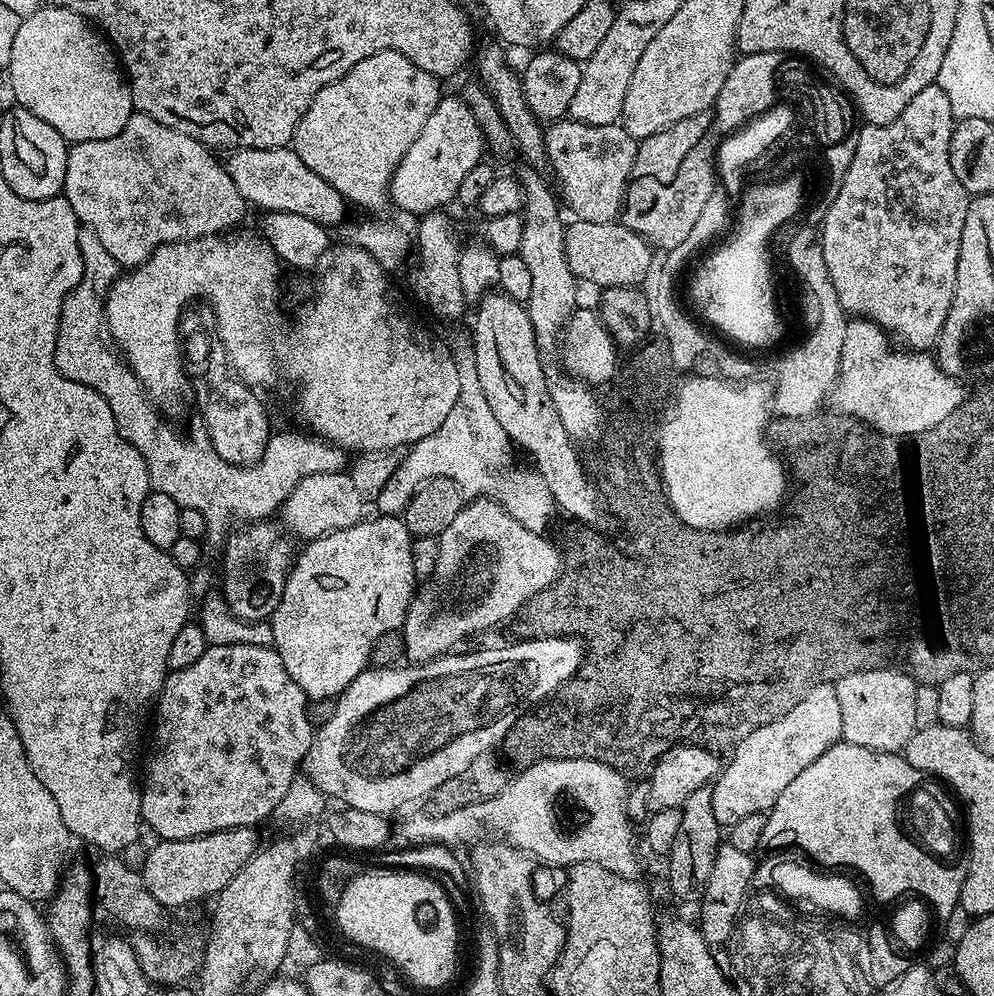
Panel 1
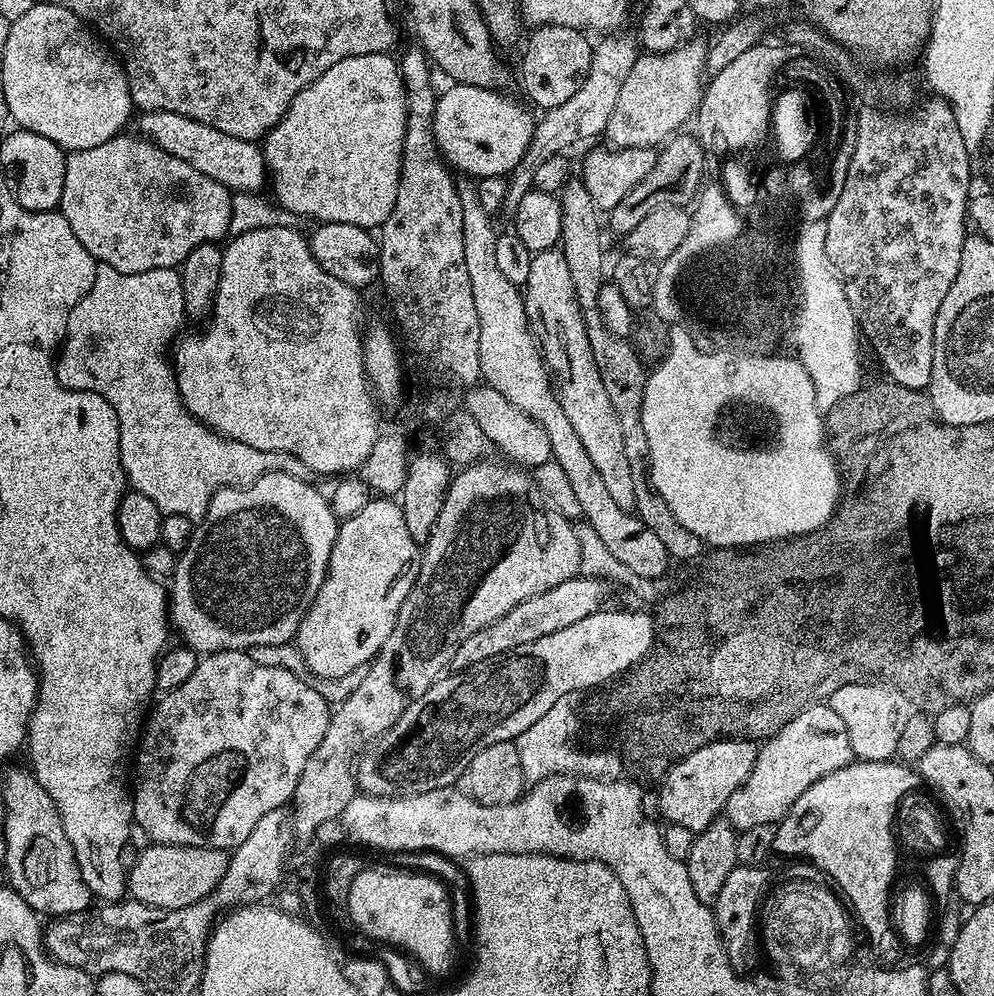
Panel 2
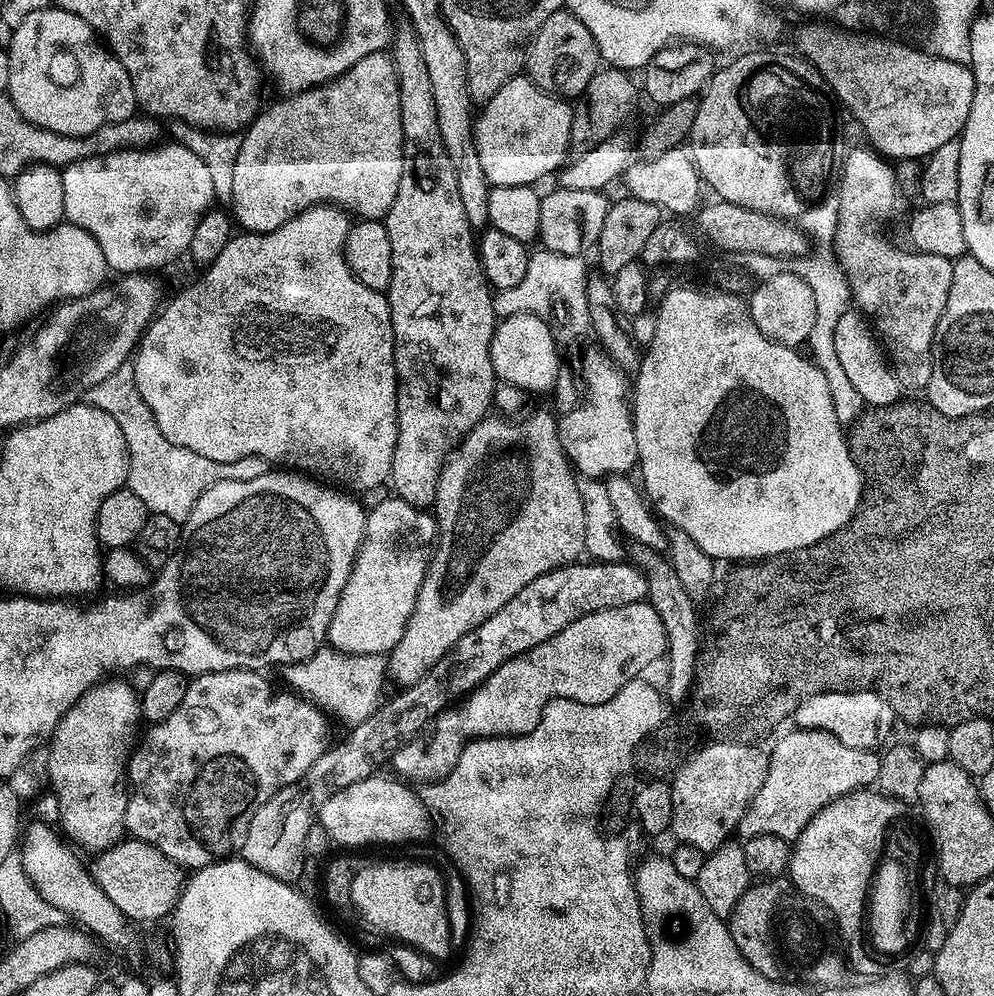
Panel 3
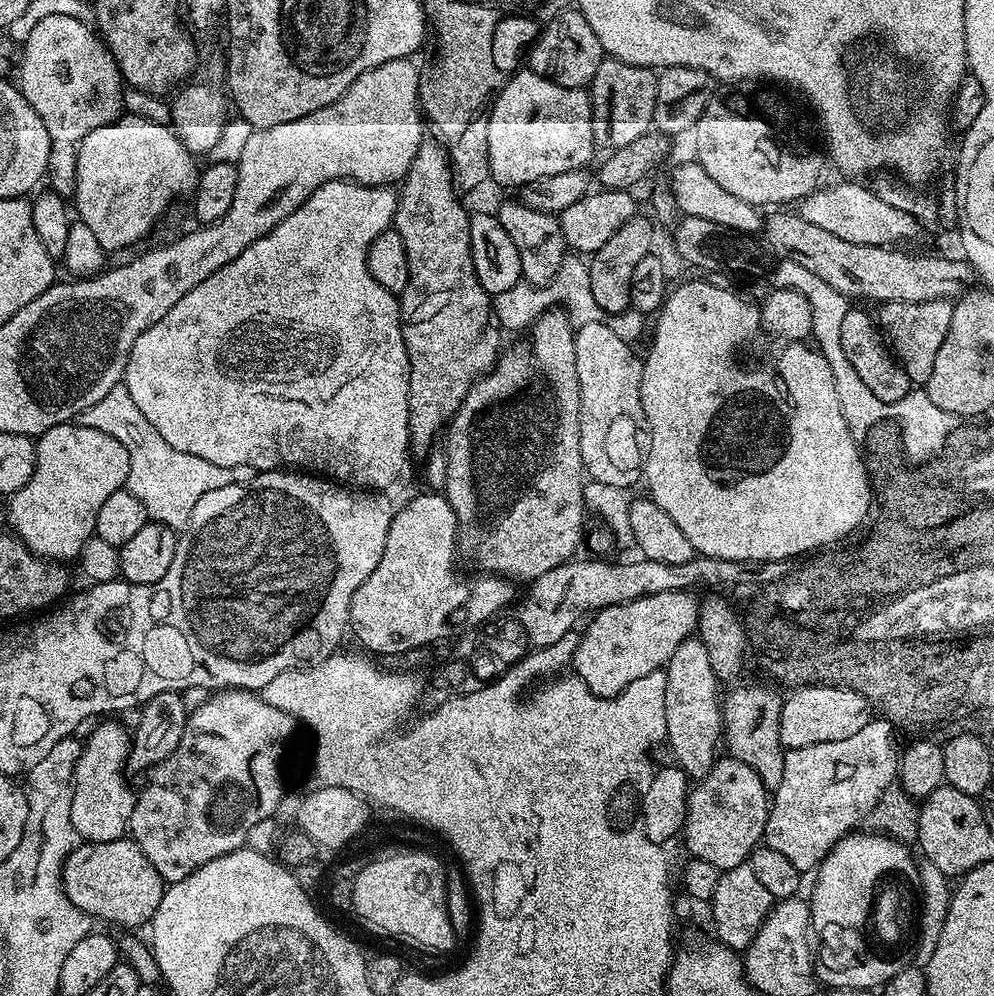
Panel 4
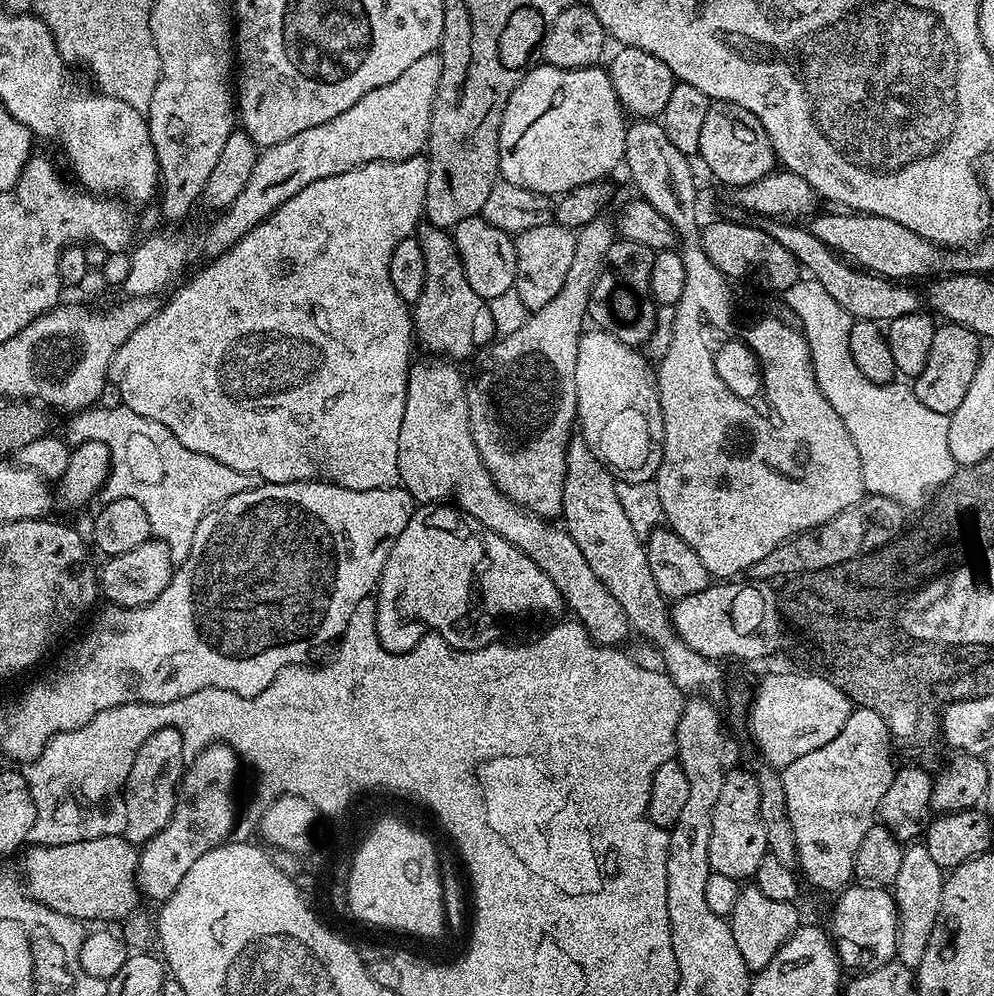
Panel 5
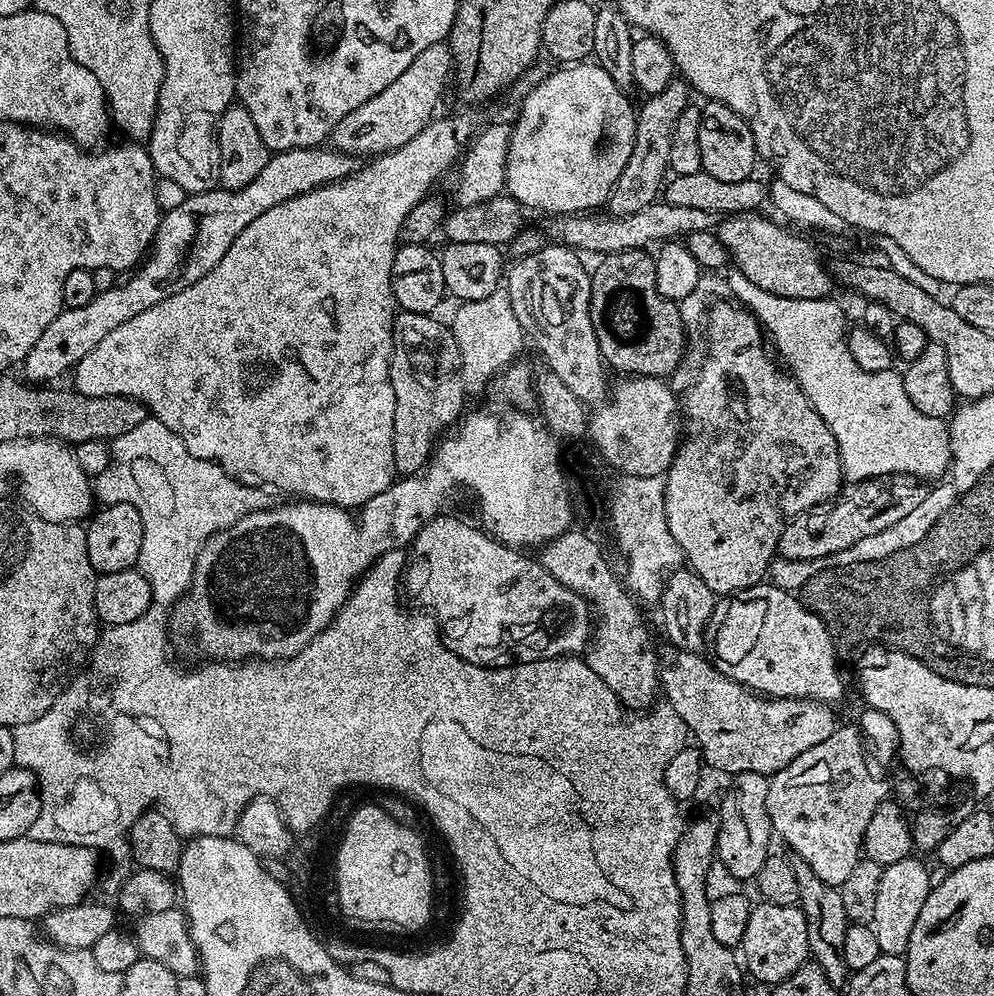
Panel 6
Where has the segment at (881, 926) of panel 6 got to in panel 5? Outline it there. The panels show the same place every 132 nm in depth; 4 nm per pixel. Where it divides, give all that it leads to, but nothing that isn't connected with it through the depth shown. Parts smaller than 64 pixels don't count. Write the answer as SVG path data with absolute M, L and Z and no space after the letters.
M912 842L905 847L902 854L902 866L898 876L890 885L892 897L896 900L898 914L898 932L894 936L896 942L895 959L910 969L917 969L922 962L922 954L926 954L926 946L930 942L930 934L934 930L934 922L938 918L938 910L942 906L942 890L946 879L945 869L930 858L930 850L920 842Z

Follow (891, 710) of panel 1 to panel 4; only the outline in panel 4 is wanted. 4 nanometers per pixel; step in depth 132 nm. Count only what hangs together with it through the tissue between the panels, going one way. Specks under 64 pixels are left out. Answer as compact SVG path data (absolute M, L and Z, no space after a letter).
M809 686L789 691L787 695L780 706L780 740L785 749L850 738L850 734L858 734L870 719L868 700L854 690Z

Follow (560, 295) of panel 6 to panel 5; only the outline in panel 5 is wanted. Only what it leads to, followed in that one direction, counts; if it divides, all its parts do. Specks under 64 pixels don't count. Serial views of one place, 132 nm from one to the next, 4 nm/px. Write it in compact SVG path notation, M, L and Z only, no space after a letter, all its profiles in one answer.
M555 222L534 226L530 230L519 233L516 241L516 283L514 290L518 298L530 310L546 306L562 284L566 282L566 274L574 259L574 246L576 245L576 232L571 228L563 228Z

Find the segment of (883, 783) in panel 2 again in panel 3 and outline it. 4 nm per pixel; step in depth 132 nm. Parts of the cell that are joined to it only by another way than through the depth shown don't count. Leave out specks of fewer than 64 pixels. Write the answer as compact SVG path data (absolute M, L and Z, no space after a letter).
M857 790L855 792L849 792L847 796L840 796L837 798L837 800L831 800L827 804L827 806L822 809L822 811L820 811L818 814L814 814L814 818L810 818L810 822L802 830L802 834L791 845L792 857L790 859L788 859L788 870L787 870L786 876L787 876L787 879L790 881L790 884L791 884L790 879L792 879L792 884L794 886L793 889L795 889L795 891L797 893L812 892L812 898L819 898L819 900L825 901L828 906L829 913L831 913L831 915L834 917L836 924L841 925L841 926L845 927L845 929L846 929L846 938L844 940L852 940L852 944L860 944L860 936L856 936L856 932L860 932L860 899L862 899L862 897L864 897L864 880L868 880L868 868L872 868L872 856L876 856L876 844L880 844L880 828L884 828L884 820L888 820L888 816L892 816L894 814L892 812L893 806L894 806L893 797L887 796L879 790Z

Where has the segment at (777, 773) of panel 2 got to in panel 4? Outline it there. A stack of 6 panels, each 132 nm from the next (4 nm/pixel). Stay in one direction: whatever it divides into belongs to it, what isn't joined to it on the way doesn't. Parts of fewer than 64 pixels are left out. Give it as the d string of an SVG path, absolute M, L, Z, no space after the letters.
M872 718L850 738L787 749L782 782L770 796L763 843L790 858L801 874L819 868L829 850L874 810L874 802L887 788L893 787L898 776L898 747L892 735L894 729L887 720Z

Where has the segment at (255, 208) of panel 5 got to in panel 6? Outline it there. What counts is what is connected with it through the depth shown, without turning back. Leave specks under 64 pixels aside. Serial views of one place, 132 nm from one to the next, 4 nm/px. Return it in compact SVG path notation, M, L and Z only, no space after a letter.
M447 43L435 44L422 50L422 54L418 54L418 58L414 58L414 62L406 66L405 72L398 74L398 78L394 78L394 82L390 82L386 90L382 90L382 94L374 94L370 102L362 102L358 110L350 110L350 114L346 114L346 118L342 118L338 126L334 126L330 137L331 147L337 148L339 152L349 152L357 158L375 158L406 146L406 142L413 140L437 115L436 107L440 104L440 95L447 84L449 87L453 72L452 49Z

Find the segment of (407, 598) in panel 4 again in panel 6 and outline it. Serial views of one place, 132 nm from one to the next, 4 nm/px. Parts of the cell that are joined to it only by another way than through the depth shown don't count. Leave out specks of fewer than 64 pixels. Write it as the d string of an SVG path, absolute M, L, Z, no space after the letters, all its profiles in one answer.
M448 515L433 518L413 538L406 556L410 565L406 572L407 595L409 592L412 596L421 596L432 604L431 611L442 621L448 649L466 662L483 668L510 668L513 664L580 654L589 647L594 635L594 616L587 600L562 586L539 559L531 560L527 551L501 544L475 523L467 524Z

